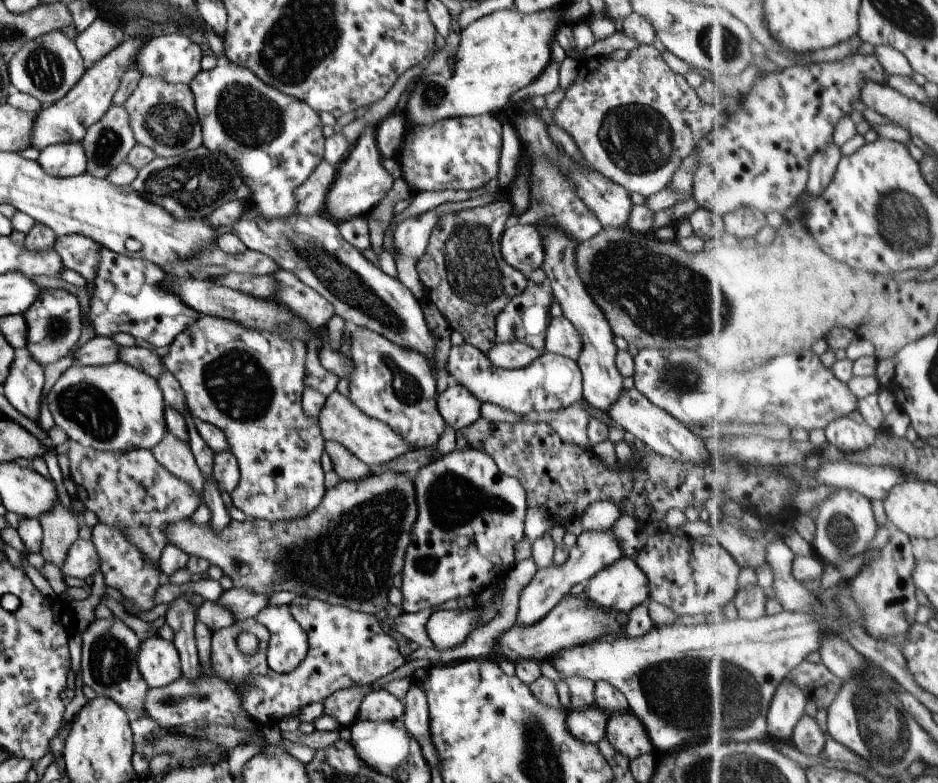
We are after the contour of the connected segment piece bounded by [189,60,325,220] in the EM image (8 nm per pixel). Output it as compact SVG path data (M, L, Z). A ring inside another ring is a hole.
M228 60L220 61L215 68L201 70L189 84L194 95L195 109L200 121L203 145L216 154L230 158L240 172L242 182L250 188L248 212L264 216L266 220L288 218L298 214L296 188L300 188L322 162L325 138L319 113L312 110L307 102L280 92L264 84L252 70L236 66Z

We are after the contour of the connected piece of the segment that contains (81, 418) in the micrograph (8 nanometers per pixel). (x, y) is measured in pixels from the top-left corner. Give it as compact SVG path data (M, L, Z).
M118 361L110 366L71 366L47 394L56 426L74 442L96 450L128 452L158 446L166 434L164 396L157 379Z

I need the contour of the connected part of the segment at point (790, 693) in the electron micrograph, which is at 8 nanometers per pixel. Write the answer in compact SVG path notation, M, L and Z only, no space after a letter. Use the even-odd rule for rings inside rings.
M784 681L769 710L770 738L794 738L798 724L806 716L808 700L798 684Z

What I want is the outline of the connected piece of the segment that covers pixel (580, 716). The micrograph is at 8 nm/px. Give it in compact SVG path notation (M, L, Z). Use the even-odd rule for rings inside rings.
M596 706L570 710L566 716L566 730L584 744L597 745L605 737L608 719L609 715Z

